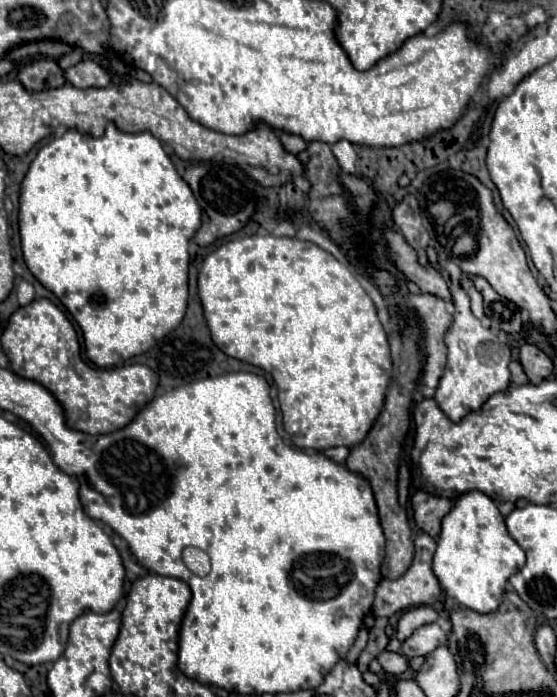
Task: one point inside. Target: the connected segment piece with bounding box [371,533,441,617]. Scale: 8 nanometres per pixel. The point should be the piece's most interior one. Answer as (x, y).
(419, 586)

